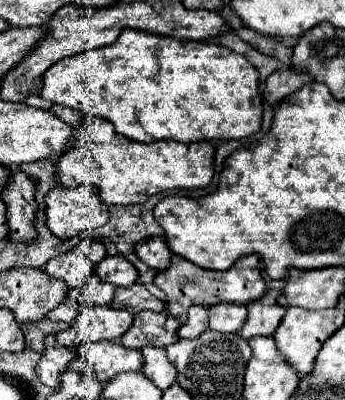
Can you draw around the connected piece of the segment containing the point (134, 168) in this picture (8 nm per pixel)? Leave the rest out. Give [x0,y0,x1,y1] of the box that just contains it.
[56,117,214,205]

